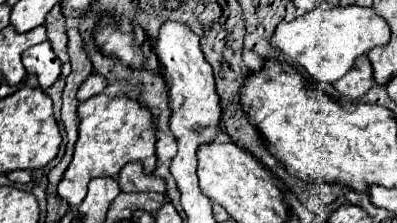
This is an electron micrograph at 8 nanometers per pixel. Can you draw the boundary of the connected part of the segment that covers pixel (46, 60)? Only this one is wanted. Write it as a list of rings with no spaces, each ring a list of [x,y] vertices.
[[[50,42],[44,44],[36,44],[32,48],[28,48],[22,56],[22,62],[26,66],[26,74],[34,74],[38,78],[40,88],[48,88],[52,86],[58,76],[60,76],[60,68],[62,62],[58,60],[58,56],[52,52]]]

